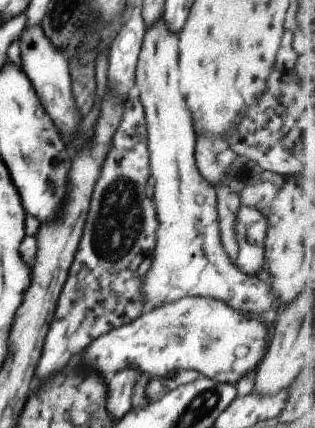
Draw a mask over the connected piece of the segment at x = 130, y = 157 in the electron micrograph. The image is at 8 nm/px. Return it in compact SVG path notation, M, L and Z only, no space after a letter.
M134 85L129 90L121 123L114 133L110 150L96 181L83 233L79 240L79 247L74 262L70 266L68 280L62 288L62 294L60 294L60 300L56 306L56 314L54 314L54 320L50 324L50 332L46 336L44 352L42 352L38 370L36 370L40 382L50 378L54 372L60 372L70 362L72 356L80 354L98 336L106 334L108 330L127 325L142 314L141 284L151 267L159 222L157 221L155 202L146 196L144 189L146 184L152 184L152 178L149 169L145 110L138 95L139 90Z

